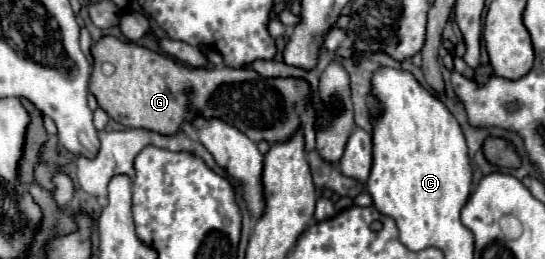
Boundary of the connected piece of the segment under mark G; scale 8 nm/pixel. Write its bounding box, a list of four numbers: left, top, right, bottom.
[88,36,310,144]

